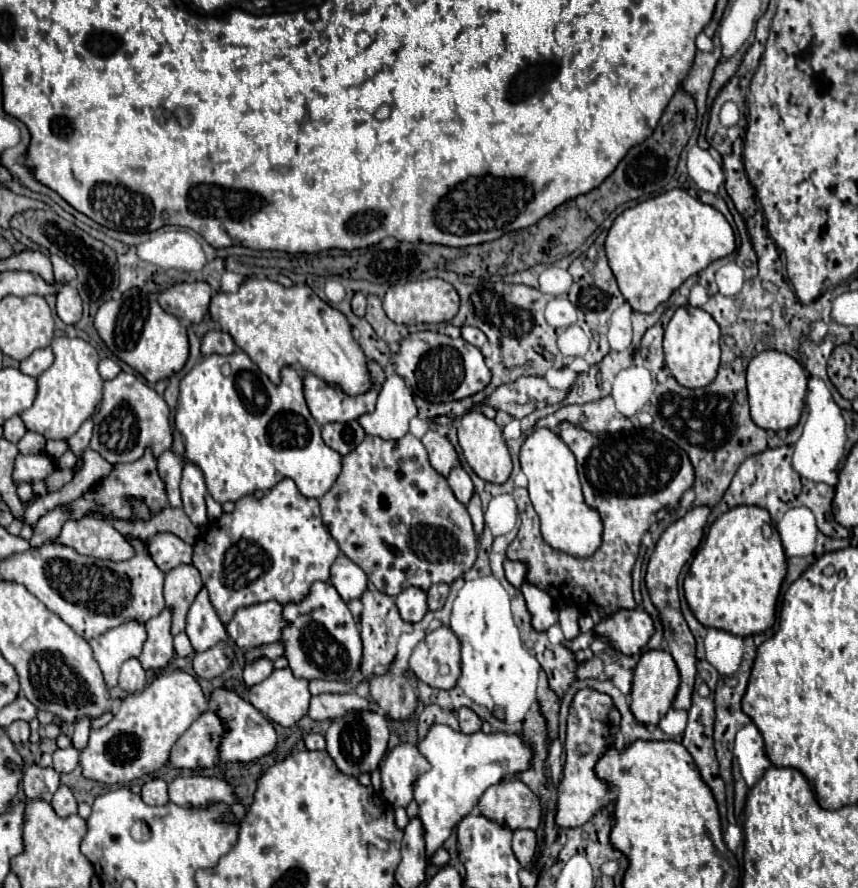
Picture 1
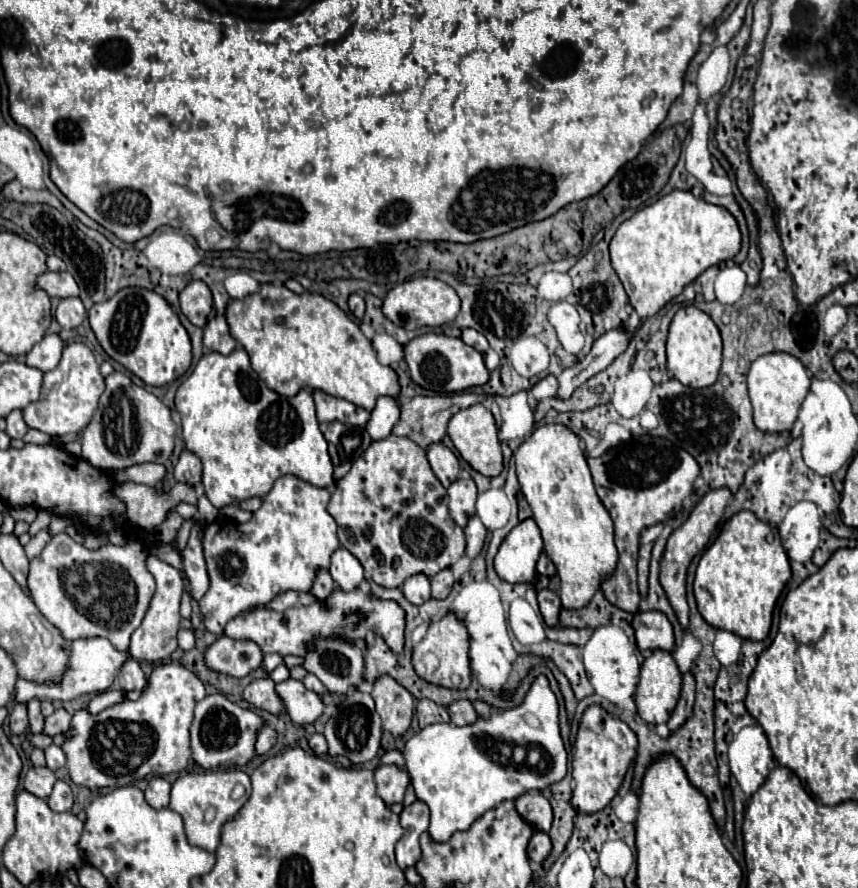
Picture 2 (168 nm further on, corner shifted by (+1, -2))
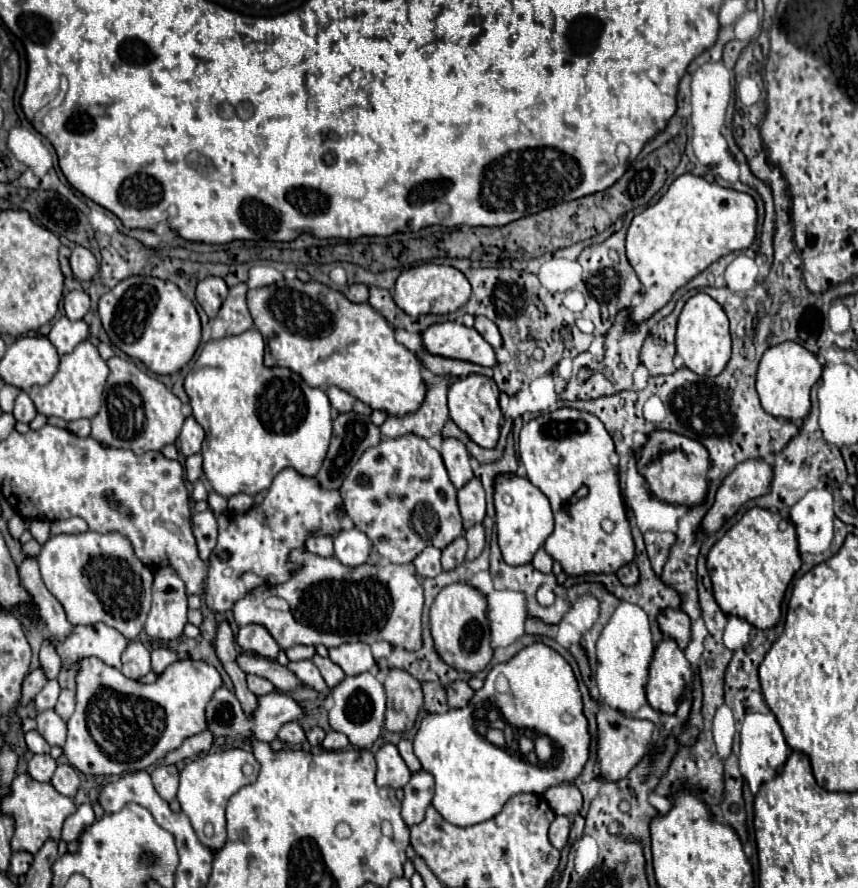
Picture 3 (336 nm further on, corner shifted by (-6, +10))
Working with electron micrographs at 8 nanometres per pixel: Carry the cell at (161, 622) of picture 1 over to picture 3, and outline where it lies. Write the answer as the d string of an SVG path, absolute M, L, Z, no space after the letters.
M173 569L155 571L153 605L145 623L145 631L153 639L177 639L187 623L187 593L185 583Z

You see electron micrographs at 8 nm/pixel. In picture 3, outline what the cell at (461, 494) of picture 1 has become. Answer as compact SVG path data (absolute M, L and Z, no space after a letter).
M471 479L463 489L459 489L457 501L459 501L459 511L463 517L465 531L483 521L483 517L485 517L485 491L483 491L479 479Z

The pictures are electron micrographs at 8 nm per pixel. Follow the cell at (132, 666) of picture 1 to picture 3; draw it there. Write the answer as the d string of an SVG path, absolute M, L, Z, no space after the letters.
M129 641L127 649L121 655L121 673L129 679L141 679L151 671L149 651L141 641Z

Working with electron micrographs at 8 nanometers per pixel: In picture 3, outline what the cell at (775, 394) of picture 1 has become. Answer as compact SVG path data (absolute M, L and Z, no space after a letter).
M785 341L769 347L759 363L757 371L757 393L763 409L773 417L783 419L805 419L811 409L811 387L821 377L821 363L813 353L795 341Z

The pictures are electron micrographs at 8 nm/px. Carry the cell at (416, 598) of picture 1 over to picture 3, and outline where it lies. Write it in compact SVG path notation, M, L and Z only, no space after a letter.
M425 547L425 551L421 551L413 559L417 575L421 575L421 577L437 577L443 571L439 559L441 559L441 549L437 549L437 547Z

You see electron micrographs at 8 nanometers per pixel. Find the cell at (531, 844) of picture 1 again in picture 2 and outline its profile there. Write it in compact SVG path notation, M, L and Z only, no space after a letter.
M534 831L534 835L530 837L530 843L528 843L528 859L532 863L542 863L548 857L550 849L552 849L550 837L542 831Z

